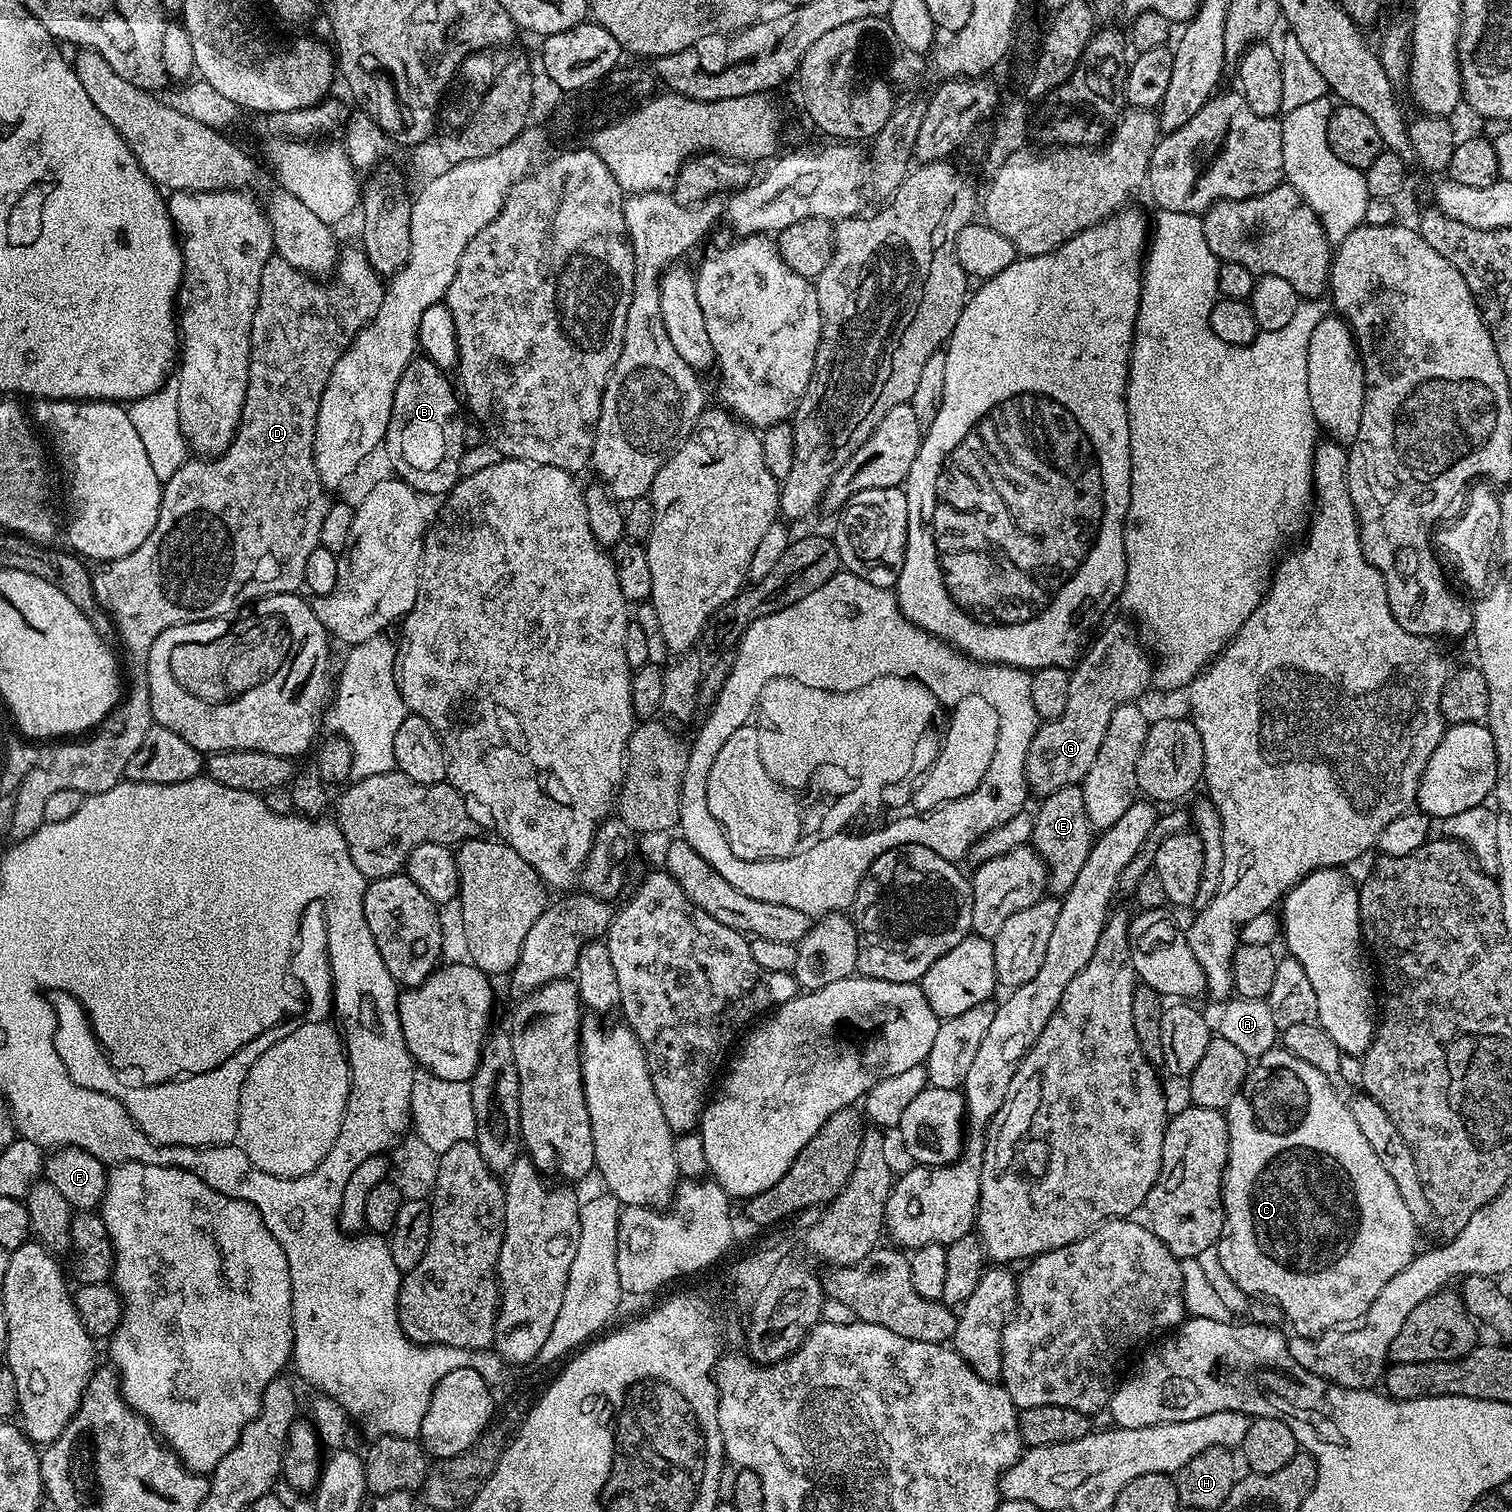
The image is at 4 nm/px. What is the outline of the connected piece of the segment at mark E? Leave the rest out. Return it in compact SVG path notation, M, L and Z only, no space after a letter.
M1071 784L1062 790L1054 790L1039 801L1030 844L1048 869L1047 891L1051 895L1063 897L1070 886L1074 886L1074 878L1078 878L1090 854L1093 839L1094 829L1086 814L1083 787Z

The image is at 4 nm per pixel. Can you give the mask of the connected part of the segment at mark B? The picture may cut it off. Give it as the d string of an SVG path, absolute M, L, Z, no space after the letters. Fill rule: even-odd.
M417 354L412 357L412 361L402 370L402 378L398 378L398 390L394 390L394 406L390 410L390 422L386 426L382 445L382 452L388 455L396 471L393 473L425 497L443 497L451 492L462 475L460 463L466 451L466 412L448 376L445 369L438 367L427 356Z

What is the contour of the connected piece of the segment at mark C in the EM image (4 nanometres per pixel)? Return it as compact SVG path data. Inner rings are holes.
M1283 1046L1272 1048L1266 1054L1255 1057L1248 1069L1248 1077L1242 1082L1240 1092L1226 1109L1228 1117L1228 1161L1224 1171L1224 1229L1214 1245L1214 1253L1220 1259L1220 1268L1241 1288L1249 1292L1249 1297L1269 1296L1280 1304L1284 1311L1285 1321L1292 1323L1292 1332L1298 1336L1317 1337L1326 1332L1351 1325L1359 1321L1370 1310L1374 1298L1378 1298L1382 1286L1398 1274L1398 1270L1411 1262L1417 1255L1416 1232L1418 1226L1414 1218L1410 1218L1410 1210L1402 1203L1402 1194L1398 1194L1398 1186L1394 1186L1394 1178L1386 1174L1382 1162L1378 1162L1378 1154L1367 1144L1362 1130L1358 1130L1358 1122L1354 1122L1354 1114L1350 1114L1348 1104L1340 1101L1336 1088L1331 1084L1330 1076L1316 1069L1310 1062L1303 1061Z

